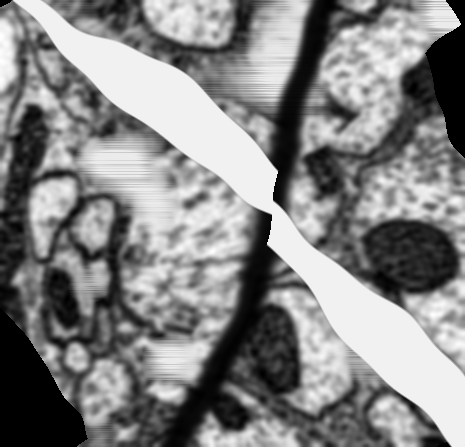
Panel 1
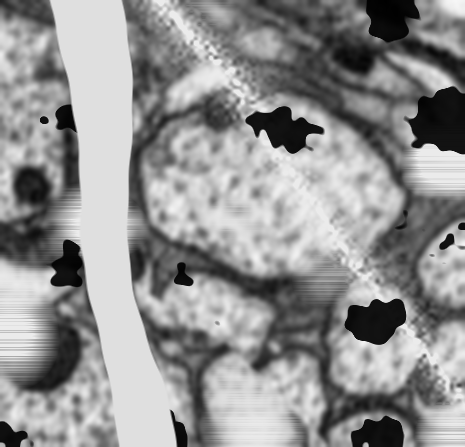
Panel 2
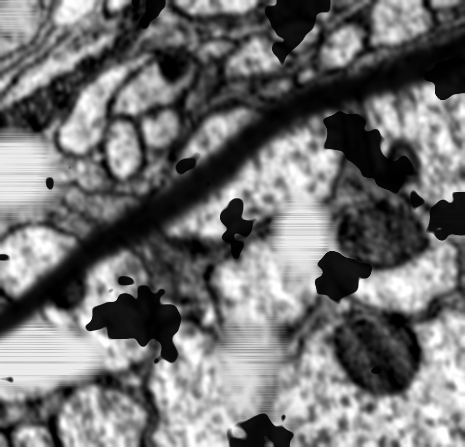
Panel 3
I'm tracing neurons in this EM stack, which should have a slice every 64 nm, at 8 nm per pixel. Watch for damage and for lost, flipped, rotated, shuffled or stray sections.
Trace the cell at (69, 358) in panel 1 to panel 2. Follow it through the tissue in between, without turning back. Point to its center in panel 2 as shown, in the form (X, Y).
(304, 40)

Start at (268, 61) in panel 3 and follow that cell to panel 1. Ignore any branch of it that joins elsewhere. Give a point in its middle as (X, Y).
(107, 386)

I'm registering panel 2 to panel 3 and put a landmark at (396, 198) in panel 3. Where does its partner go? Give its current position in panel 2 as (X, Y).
(39, 219)

